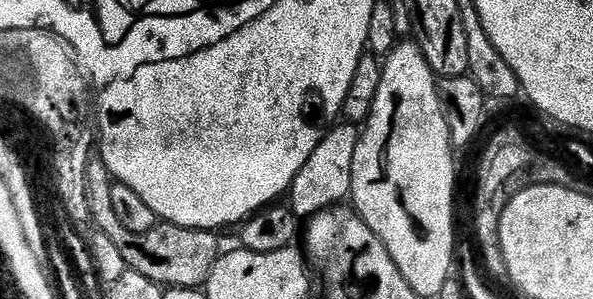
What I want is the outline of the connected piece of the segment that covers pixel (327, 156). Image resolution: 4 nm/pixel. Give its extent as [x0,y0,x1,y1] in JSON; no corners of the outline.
[289,124,360,220]

